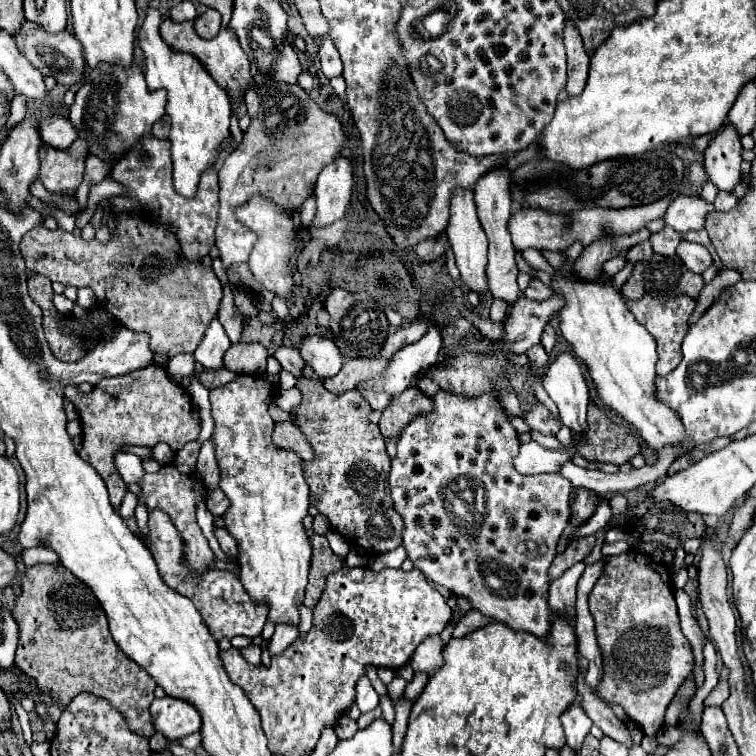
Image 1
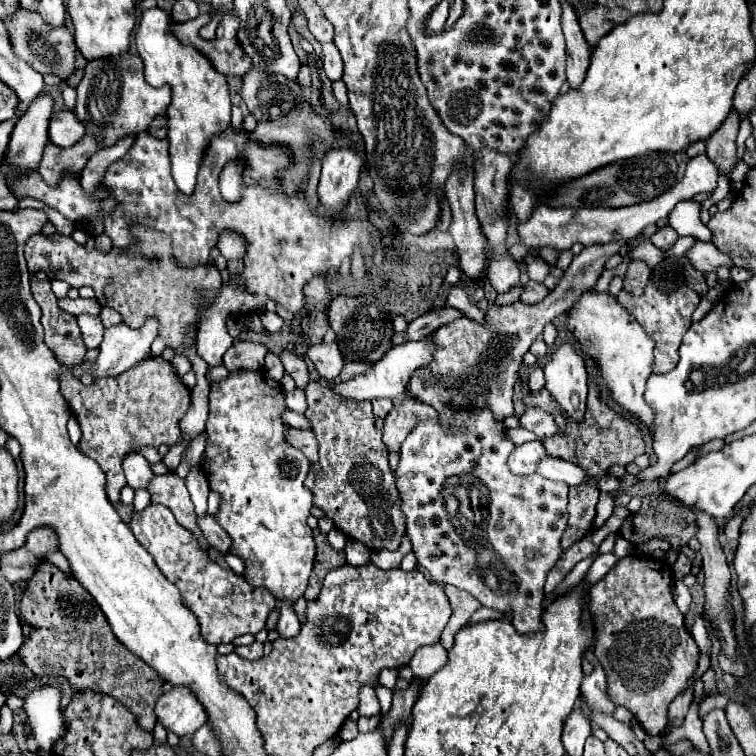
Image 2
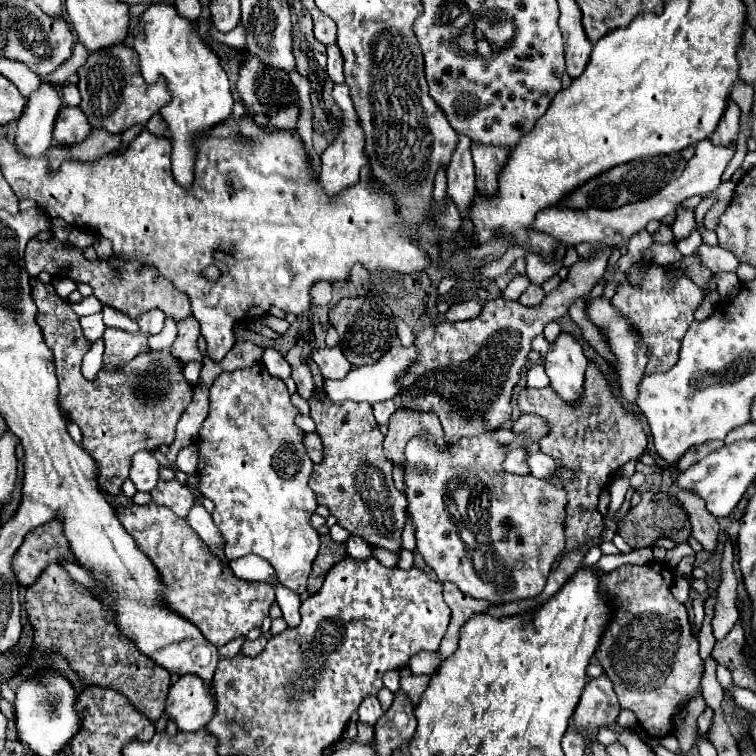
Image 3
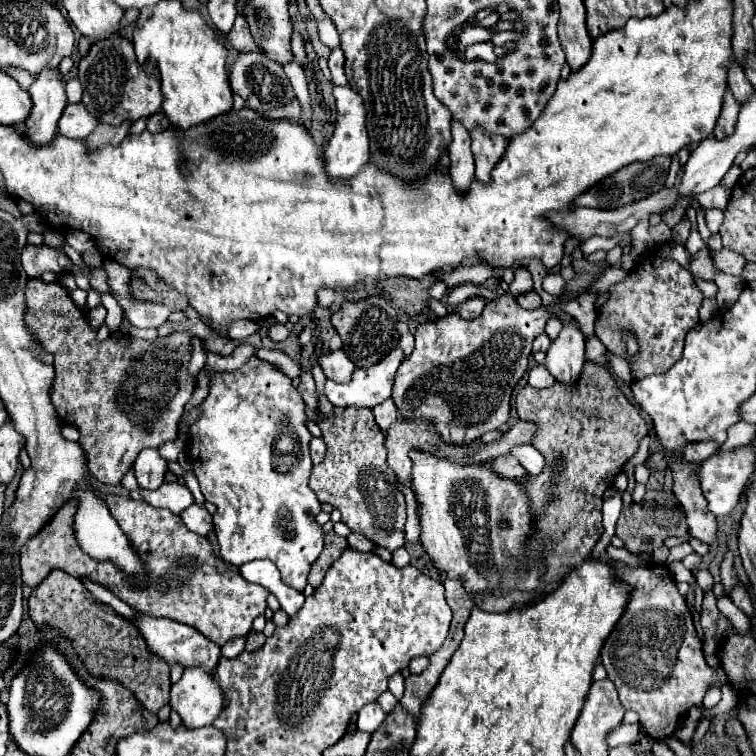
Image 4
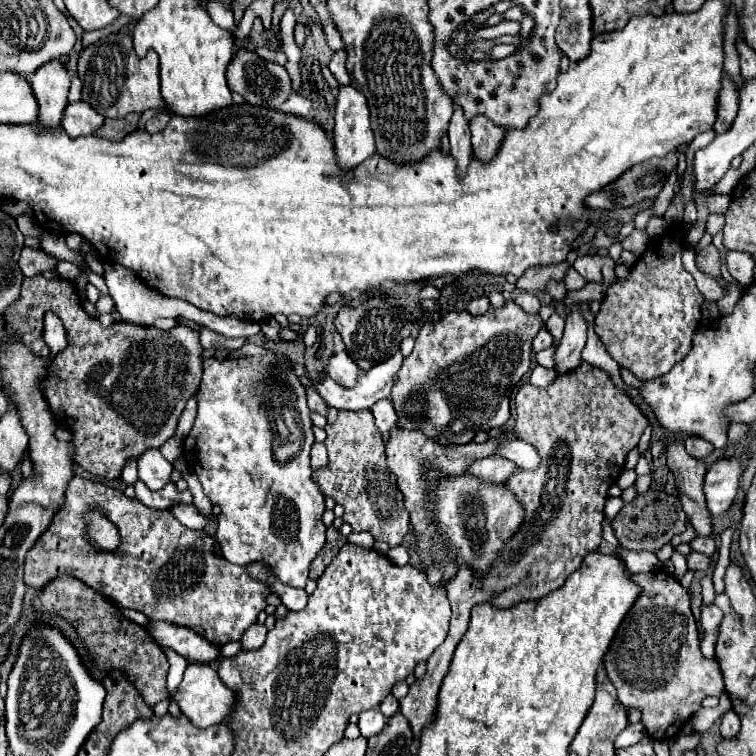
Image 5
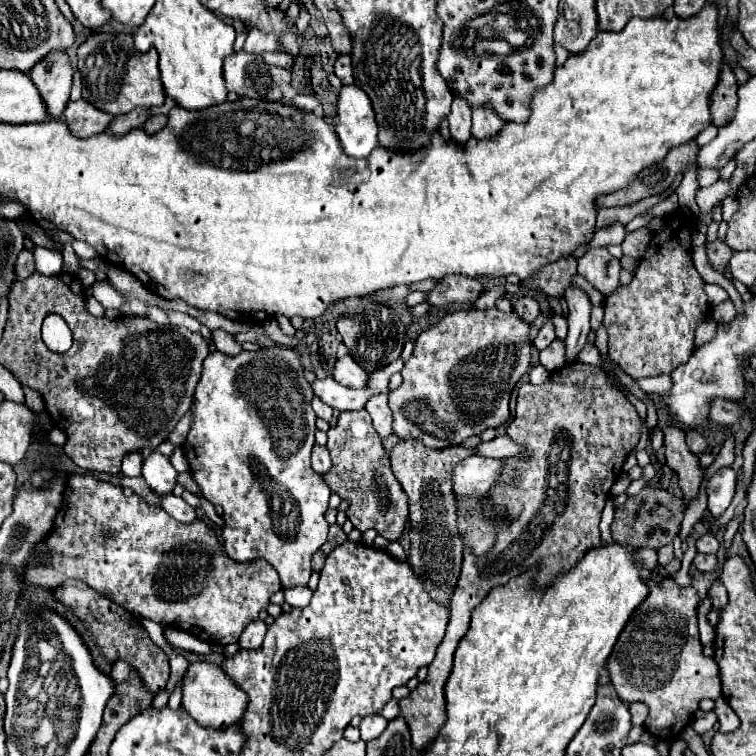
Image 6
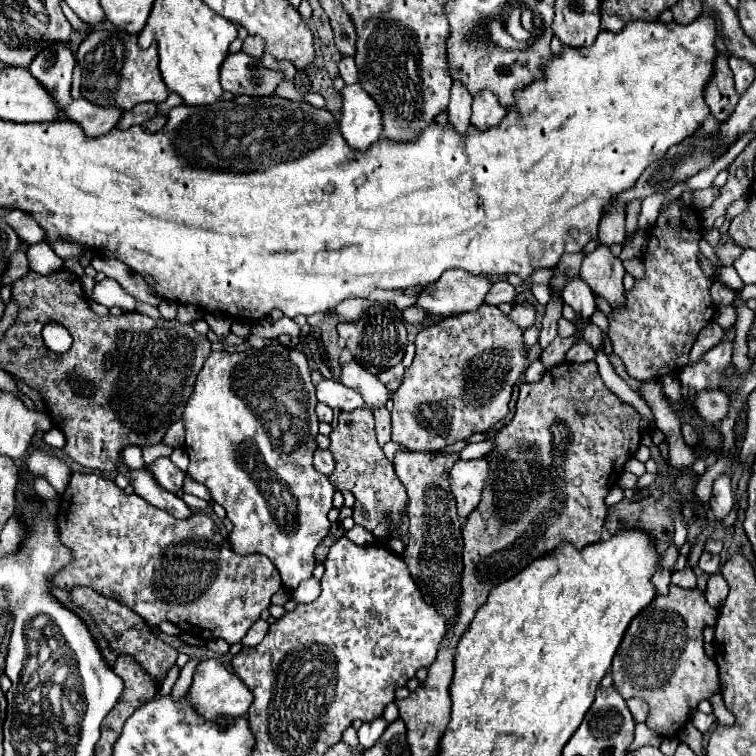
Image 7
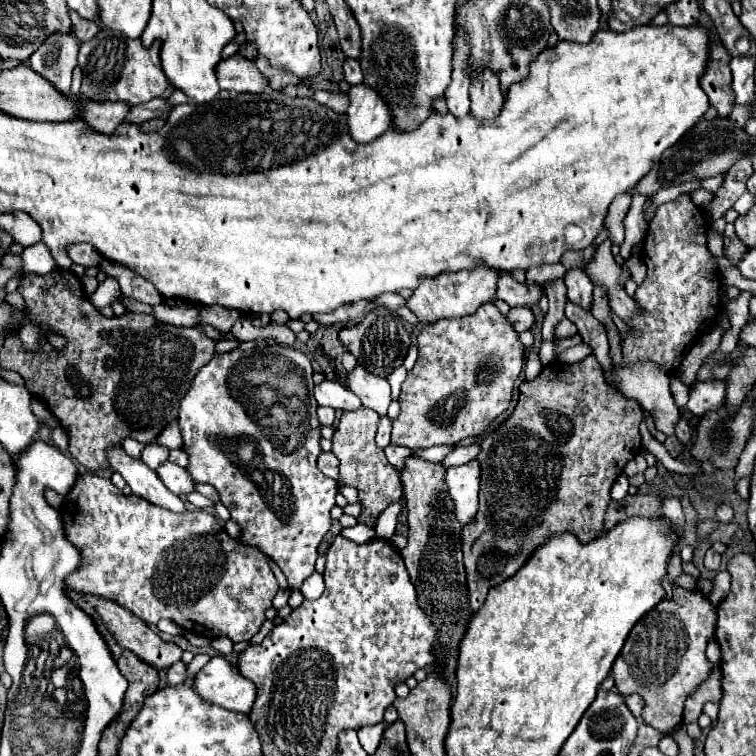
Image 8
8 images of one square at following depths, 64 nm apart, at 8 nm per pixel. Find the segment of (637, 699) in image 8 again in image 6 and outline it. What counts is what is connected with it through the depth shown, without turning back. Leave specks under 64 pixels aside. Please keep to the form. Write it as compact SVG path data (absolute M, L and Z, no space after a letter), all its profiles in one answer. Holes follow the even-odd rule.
M636 702L636 704L630 704L628 708L630 708L630 714L632 714L632 724L642 726L644 720L646 720L646 716L648 716L648 708L646 708L646 704Z

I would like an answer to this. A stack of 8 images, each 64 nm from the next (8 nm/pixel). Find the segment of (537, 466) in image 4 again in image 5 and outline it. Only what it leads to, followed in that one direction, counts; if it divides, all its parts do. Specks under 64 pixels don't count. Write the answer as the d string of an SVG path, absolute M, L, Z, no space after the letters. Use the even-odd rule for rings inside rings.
M514 440L510 444L502 444L500 452L496 452L498 456L504 456L512 462L516 462L520 468L536 468L540 464L540 456L538 450L532 444L526 444L524 440Z

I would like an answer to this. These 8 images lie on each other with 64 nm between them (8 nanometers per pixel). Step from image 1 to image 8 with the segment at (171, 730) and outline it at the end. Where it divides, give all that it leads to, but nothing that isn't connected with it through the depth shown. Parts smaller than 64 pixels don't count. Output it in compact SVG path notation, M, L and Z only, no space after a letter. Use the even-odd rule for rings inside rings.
M222 656L208 660L208 664L196 674L194 688L204 702L242 714L250 712L256 698L256 686L240 676L240 672Z

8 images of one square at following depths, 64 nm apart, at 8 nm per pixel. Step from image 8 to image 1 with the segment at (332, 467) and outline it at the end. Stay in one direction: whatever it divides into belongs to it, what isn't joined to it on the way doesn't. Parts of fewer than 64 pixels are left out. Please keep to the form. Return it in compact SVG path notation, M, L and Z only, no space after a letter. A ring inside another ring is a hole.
M276 422L272 432L272 444L276 448L298 454L302 460L312 460L312 448L308 448L308 442L304 440L304 436L300 436L300 430L296 430L290 422Z

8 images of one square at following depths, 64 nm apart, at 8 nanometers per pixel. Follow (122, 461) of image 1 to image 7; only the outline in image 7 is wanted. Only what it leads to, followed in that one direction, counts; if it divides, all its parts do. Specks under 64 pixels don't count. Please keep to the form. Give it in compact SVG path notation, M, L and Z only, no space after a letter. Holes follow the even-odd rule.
M158 458L152 464L148 464L148 472L152 474L152 478L156 480L156 484L160 484L164 490L168 492L178 492L182 490L182 482L184 482L184 472L178 470L170 458Z

